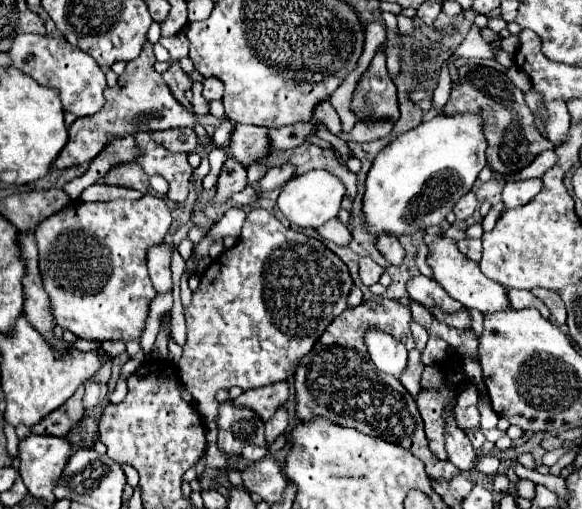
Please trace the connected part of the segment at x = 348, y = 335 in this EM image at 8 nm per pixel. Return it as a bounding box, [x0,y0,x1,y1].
[296,297,460,481]

